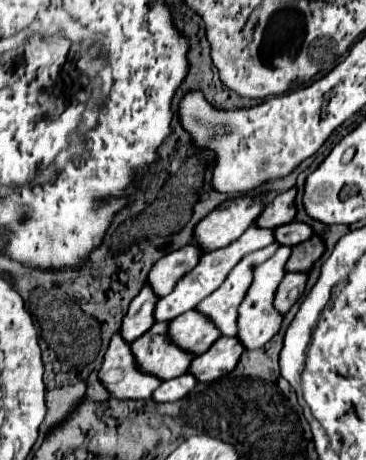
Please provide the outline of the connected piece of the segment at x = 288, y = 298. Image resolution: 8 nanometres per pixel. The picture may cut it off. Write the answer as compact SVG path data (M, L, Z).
M287 272L283 282L279 284L279 290L275 294L275 306L283 314L289 312L289 308L303 296L307 284L307 274L305 272Z

